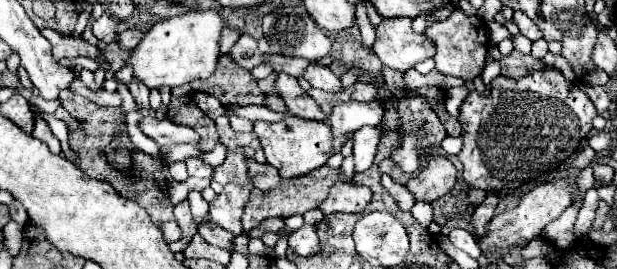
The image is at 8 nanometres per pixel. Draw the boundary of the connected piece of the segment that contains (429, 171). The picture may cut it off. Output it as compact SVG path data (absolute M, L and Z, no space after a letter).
M433 156L429 164L407 184L416 201L432 202L447 194L456 183L457 170L445 156Z

